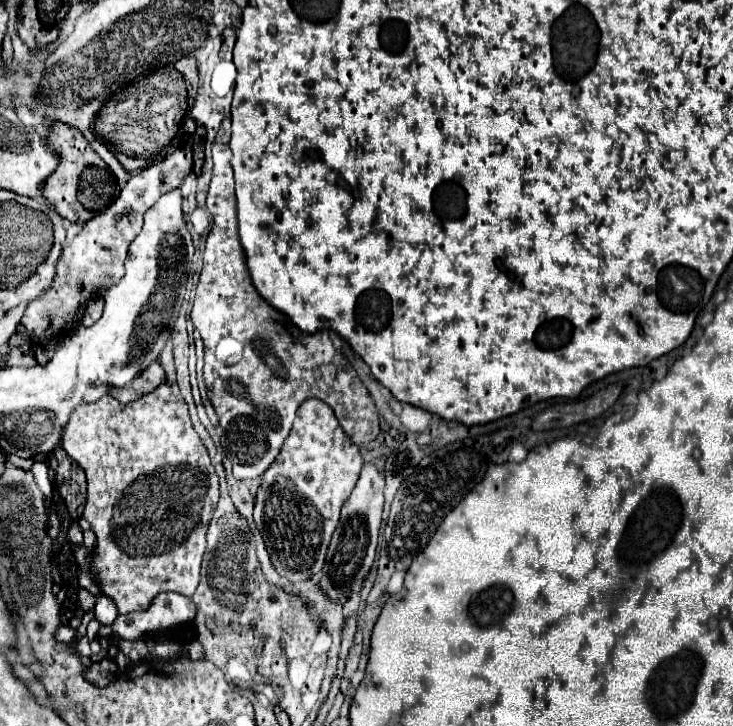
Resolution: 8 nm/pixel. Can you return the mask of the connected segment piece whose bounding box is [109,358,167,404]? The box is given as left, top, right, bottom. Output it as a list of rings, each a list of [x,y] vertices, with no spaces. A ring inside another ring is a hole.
[[[157,358],[155,362],[151,362],[151,366],[147,370],[139,372],[127,386],[123,386],[123,388],[113,388],[111,386],[109,394],[115,400],[119,400],[121,404],[131,404],[131,402],[147,396],[149,392],[153,392],[159,384],[165,382],[165,378],[167,378],[167,374],[165,374],[159,358]]]

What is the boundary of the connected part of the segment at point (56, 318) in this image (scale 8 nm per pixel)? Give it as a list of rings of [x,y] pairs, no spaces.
[[[185,146],[175,148],[161,162],[139,170],[103,212],[85,222],[83,230],[75,236],[75,240],[63,248],[63,254],[57,264],[55,286],[51,286],[51,290],[39,302],[31,302],[27,306],[21,324],[31,334],[33,340],[43,342],[63,338],[61,328],[65,326],[67,316],[81,312],[87,306],[87,302],[95,298],[103,288],[109,288],[123,278],[125,274],[123,262],[131,238],[135,238],[143,228],[143,214],[161,194],[185,182],[187,174],[191,172],[191,164],[193,164],[191,150],[187,150]]]

